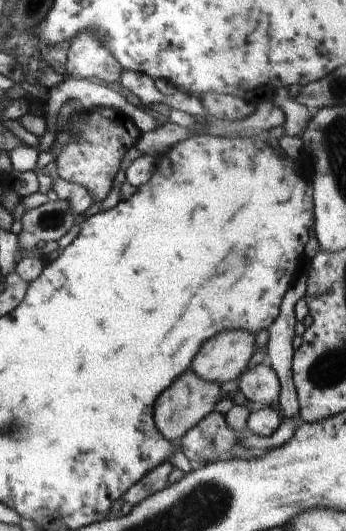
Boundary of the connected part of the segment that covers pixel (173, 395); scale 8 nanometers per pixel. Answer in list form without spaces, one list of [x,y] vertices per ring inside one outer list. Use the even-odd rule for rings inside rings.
[[[183,372],[160,396],[155,400],[154,424],[165,439],[177,443],[184,435],[195,427],[199,421],[208,416],[220,401],[221,385],[214,381],[207,381],[195,372]]]

